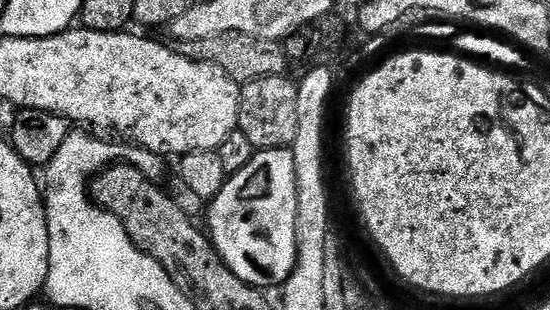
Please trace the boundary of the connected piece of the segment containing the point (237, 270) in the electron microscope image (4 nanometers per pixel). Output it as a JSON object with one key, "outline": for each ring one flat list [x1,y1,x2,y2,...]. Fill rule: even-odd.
{"outline":[[291,149,262,150,255,154,242,168,242,172,231,175,222,192,206,206,206,233,218,256,228,265,230,272,248,286,265,288,279,287,296,268,296,221,298,220,298,196,296,195,296,173]]}

